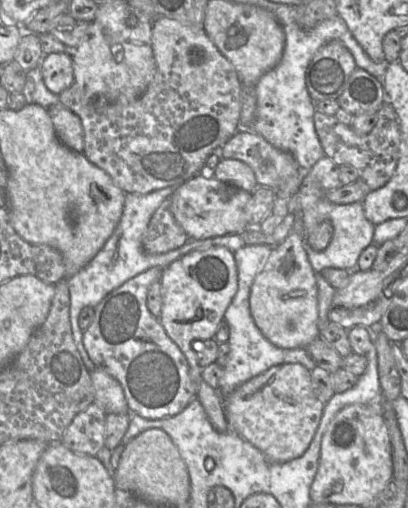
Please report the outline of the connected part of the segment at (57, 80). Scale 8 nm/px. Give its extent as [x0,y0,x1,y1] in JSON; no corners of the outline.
[39,52,74,94]

